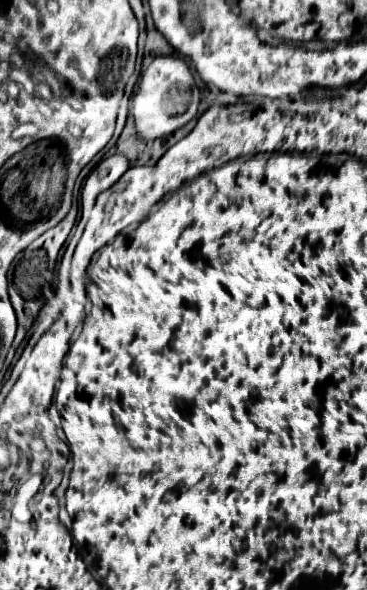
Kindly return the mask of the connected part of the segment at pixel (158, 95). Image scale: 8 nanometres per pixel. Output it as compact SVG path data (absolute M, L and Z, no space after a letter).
M156 57L144 71L130 103L130 115L134 117L138 137L142 141L154 141L184 127L196 115L198 101L200 91L194 85L194 77L186 61L180 57Z

